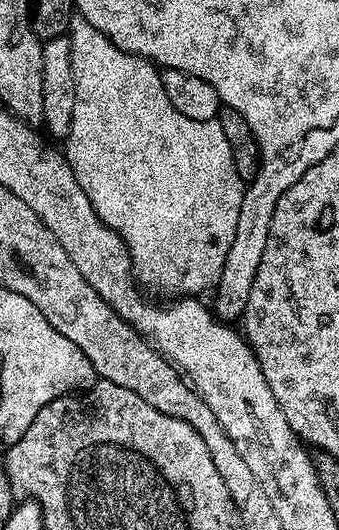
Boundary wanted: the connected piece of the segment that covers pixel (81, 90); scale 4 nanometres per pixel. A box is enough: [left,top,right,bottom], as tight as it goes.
[64,19,244,299]

